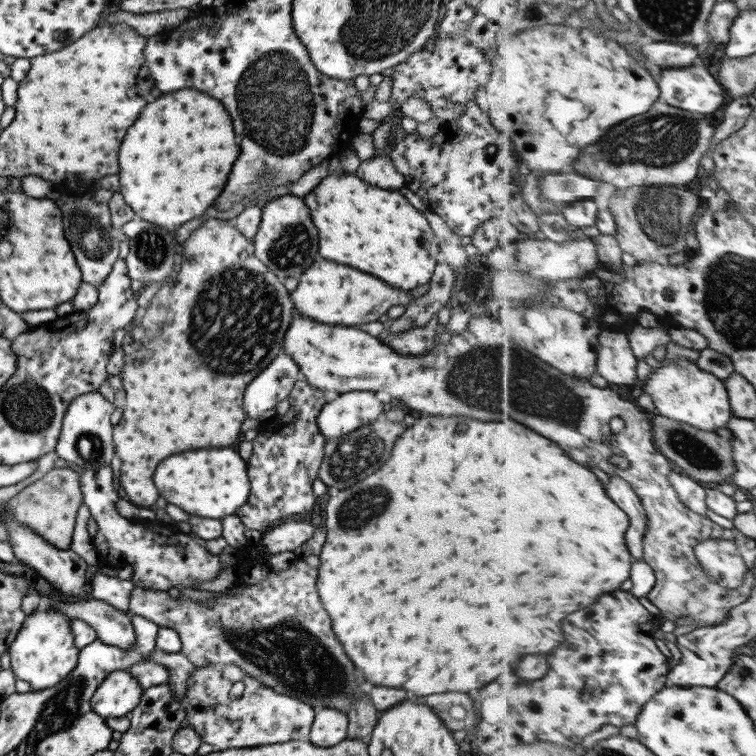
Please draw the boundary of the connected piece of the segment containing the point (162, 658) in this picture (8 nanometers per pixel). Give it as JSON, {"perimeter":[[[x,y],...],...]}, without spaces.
{"perimeter":[[[157,648],[149,652],[149,655],[143,656],[143,662],[153,662],[159,664],[163,670],[167,670],[169,674],[167,684],[172,688],[172,697],[181,702],[186,689],[186,680],[195,670],[193,664],[179,651],[169,654]]]}

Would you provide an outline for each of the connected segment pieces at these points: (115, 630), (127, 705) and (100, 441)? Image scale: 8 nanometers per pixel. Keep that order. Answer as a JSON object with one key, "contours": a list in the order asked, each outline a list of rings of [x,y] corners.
{"contours":[[[[41,597],[41,607],[51,608],[53,612],[59,612],[67,619],[83,620],[93,628],[97,639],[103,644],[116,646],[125,650],[132,649],[135,643],[135,631],[130,622],[130,617],[117,611],[108,603],[89,598],[86,601],[78,601],[74,604],[64,604],[52,599]]],[[[125,669],[113,670],[93,691],[91,710],[102,719],[127,716],[138,705],[142,691],[137,679]]],[[[88,392],[73,397],[65,407],[59,436],[54,451],[61,460],[77,464],[82,469],[96,469],[109,465],[113,458],[112,426],[109,415],[115,406],[109,403],[99,392]]]]}

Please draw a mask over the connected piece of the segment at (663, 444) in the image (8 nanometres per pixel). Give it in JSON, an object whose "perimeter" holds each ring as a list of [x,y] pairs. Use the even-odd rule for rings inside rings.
{"perimeter":[[[661,414],[652,415],[652,425],[656,447],[675,464],[679,471],[696,481],[723,483],[737,472],[733,458],[731,440],[719,436],[705,426],[692,427]]]}

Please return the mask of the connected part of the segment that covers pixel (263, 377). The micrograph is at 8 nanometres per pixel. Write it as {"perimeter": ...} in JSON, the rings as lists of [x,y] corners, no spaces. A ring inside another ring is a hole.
{"perimeter":[[[285,353],[275,356],[275,358],[269,362],[269,366],[247,384],[245,394],[243,394],[245,416],[251,420],[253,420],[253,418],[257,419],[262,412],[273,408],[277,402],[283,400],[283,398],[287,398],[287,395],[291,393],[294,382],[300,377],[300,370],[290,356],[287,356]]]}

